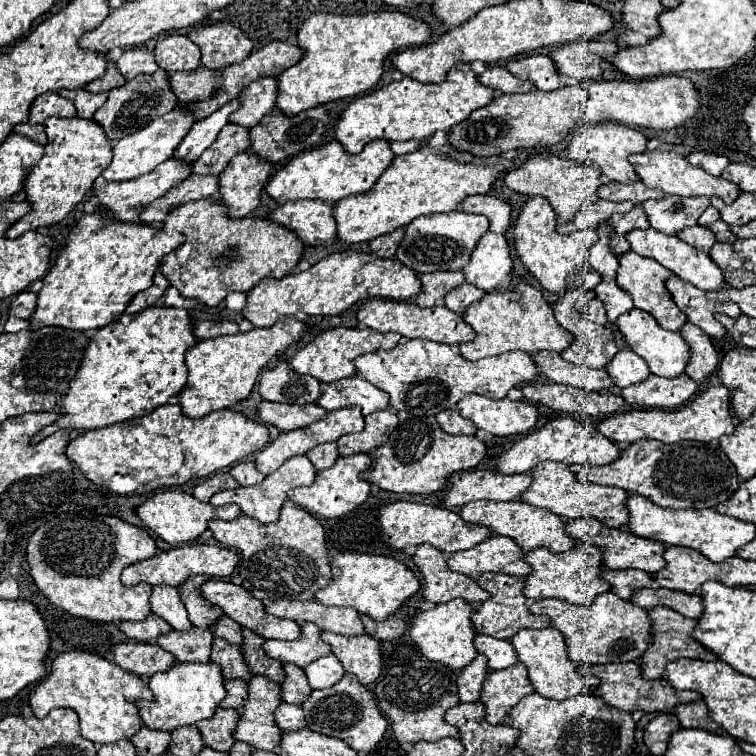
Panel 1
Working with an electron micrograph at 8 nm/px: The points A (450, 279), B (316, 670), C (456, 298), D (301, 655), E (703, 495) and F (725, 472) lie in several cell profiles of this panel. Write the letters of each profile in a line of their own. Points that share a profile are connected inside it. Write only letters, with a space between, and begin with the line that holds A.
A
B
C
D
E F

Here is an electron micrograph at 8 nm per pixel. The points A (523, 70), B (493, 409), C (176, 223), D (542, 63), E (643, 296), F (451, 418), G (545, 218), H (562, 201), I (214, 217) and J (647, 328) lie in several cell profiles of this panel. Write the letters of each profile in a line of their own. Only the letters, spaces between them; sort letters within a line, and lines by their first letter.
A D
B
C I
E
F
G
H
J

